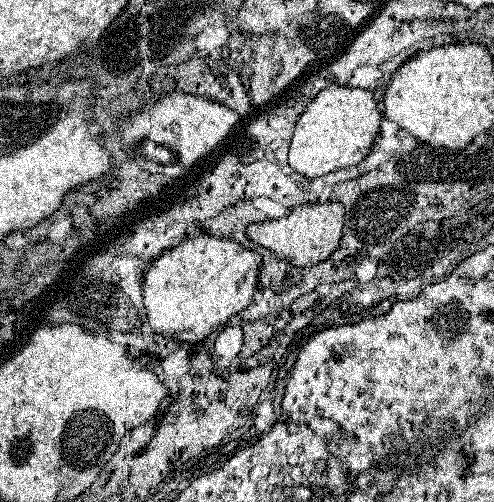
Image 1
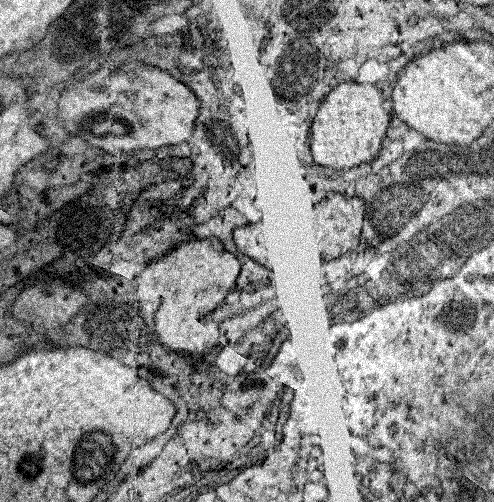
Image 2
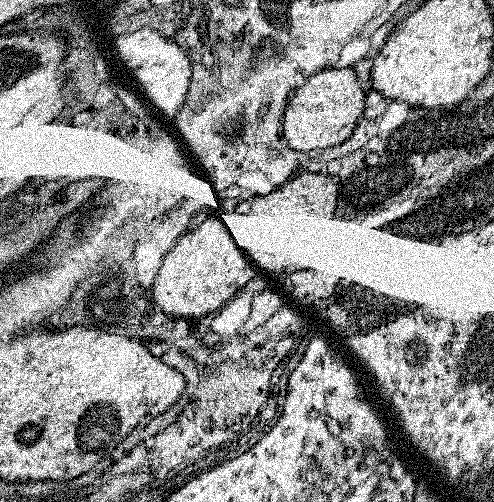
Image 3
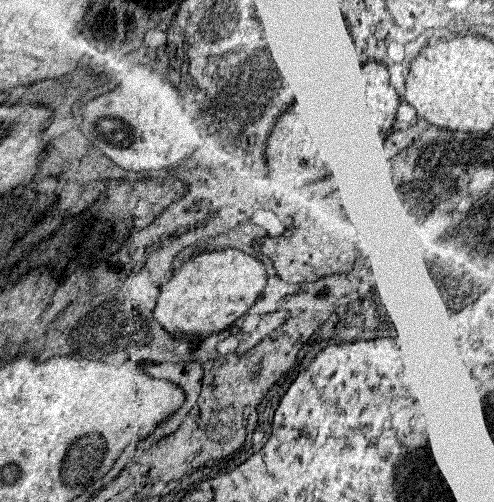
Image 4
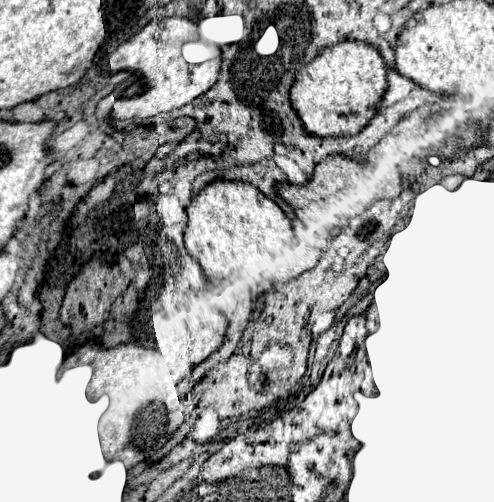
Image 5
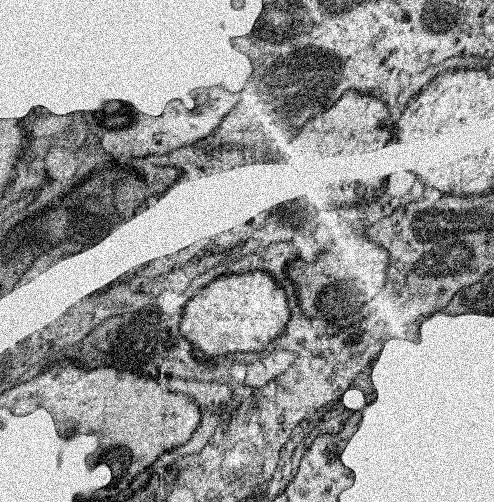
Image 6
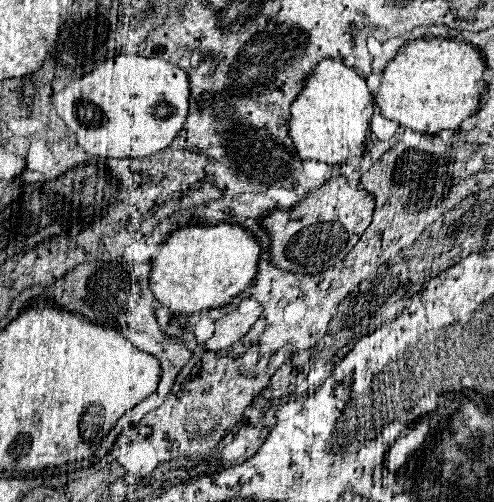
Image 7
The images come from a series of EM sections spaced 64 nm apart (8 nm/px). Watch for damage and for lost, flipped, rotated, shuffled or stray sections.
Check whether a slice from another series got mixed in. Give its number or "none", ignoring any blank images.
none

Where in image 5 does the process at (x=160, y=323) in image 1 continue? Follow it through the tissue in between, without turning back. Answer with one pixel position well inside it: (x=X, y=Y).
(x=235, y=228)

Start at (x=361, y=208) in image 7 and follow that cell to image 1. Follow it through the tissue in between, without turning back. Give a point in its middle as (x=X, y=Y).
(x=311, y=234)

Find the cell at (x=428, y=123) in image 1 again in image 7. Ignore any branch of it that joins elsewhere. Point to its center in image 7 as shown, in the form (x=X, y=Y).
(x=433, y=85)

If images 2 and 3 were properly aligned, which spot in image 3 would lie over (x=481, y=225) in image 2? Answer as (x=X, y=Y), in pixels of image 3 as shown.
(x=456, y=212)

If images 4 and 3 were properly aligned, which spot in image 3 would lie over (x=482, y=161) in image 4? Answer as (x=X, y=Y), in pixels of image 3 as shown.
(x=449, y=140)

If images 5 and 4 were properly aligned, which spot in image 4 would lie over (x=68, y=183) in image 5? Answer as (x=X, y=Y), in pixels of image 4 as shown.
(x=43, y=173)

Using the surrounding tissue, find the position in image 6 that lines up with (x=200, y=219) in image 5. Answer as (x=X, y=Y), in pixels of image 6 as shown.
(x=200, y=316)

